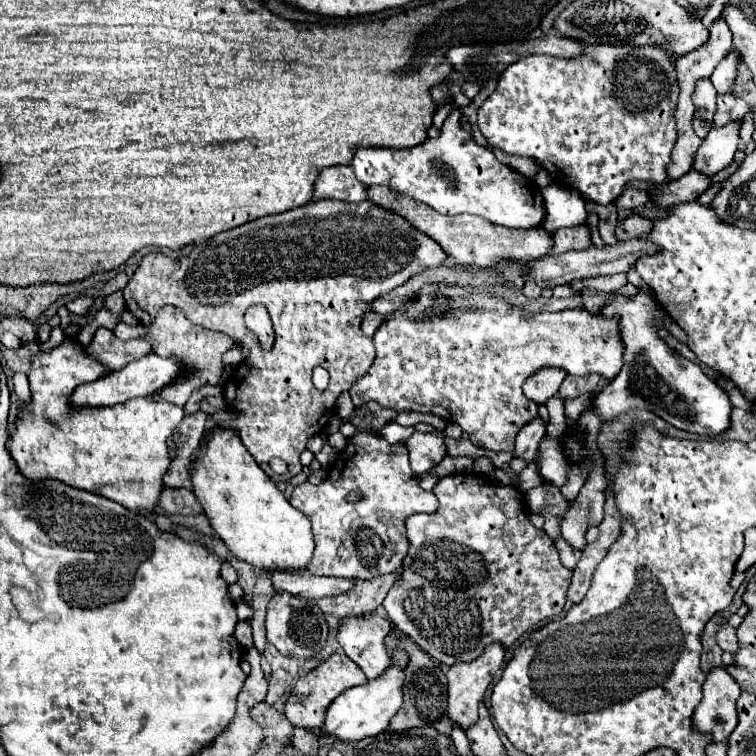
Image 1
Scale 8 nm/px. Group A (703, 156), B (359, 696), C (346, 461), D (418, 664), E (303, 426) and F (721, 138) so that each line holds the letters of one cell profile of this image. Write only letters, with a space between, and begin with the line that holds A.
A F
B
C
D
E

